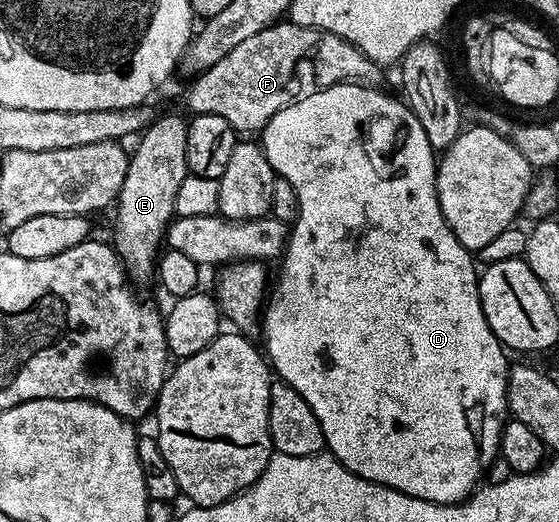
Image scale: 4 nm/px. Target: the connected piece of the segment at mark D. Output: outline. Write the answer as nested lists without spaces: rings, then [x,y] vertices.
[[[341,82],[326,88],[324,91],[313,93],[312,96],[297,99],[295,103],[289,104],[288,107],[281,109],[272,116],[268,123],[262,127],[261,136],[263,136],[263,139],[261,138],[261,146],[265,157],[269,161],[271,168],[274,169],[276,176],[289,181],[289,185],[293,185],[293,189],[297,189],[299,216],[296,217],[293,226],[290,228],[286,250],[281,256],[283,268],[279,271],[279,280],[276,283],[274,280],[273,286],[269,291],[269,298],[265,303],[265,310],[261,316],[261,333],[263,331],[263,339],[267,342],[265,355],[269,360],[272,372],[282,382],[288,383],[293,389],[297,389],[297,393],[301,393],[301,397],[305,397],[305,401],[309,401],[309,409],[313,409],[313,417],[317,417],[317,421],[321,425],[326,450],[334,455],[343,466],[353,473],[357,473],[361,478],[368,479],[370,483],[380,483],[418,499],[433,501],[434,503],[462,503],[468,495],[472,494],[480,486],[481,480],[488,474],[488,467],[495,457],[499,455],[499,438],[503,432],[504,422],[509,415],[507,410],[509,355],[503,344],[493,333],[493,329],[489,329],[489,321],[485,321],[485,313],[481,309],[481,297],[479,296],[480,272],[477,270],[476,260],[473,258],[472,252],[466,251],[461,245],[461,241],[457,241],[457,237],[451,232],[445,217],[441,213],[441,205],[437,197],[437,185],[435,184],[437,152],[429,145],[429,137],[425,137],[425,129],[421,129],[421,121],[417,121],[417,117],[412,113],[411,108],[407,106],[406,102],[396,99],[391,95],[386,95],[383,89],[378,86],[367,86],[364,83],[356,82]]]

